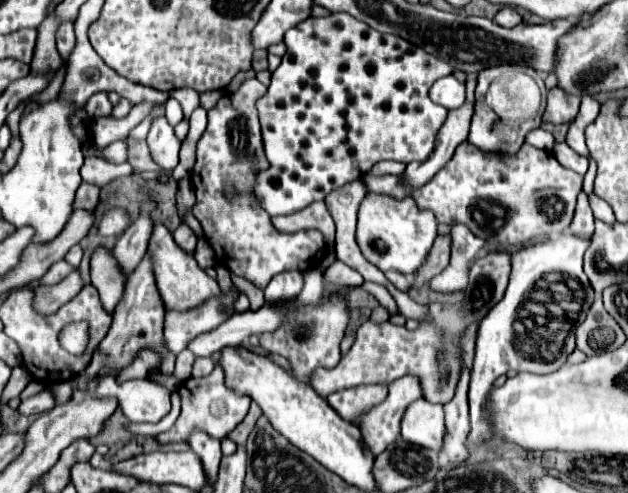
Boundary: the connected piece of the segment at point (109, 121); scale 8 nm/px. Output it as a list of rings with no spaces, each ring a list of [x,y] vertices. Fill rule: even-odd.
[[[138,104],[130,110],[128,116],[120,118],[120,120],[114,120],[114,118],[96,118],[92,124],[90,124],[90,132],[92,132],[92,140],[96,146],[100,148],[106,148],[108,144],[116,142],[116,140],[122,140],[128,136],[128,132],[142,122],[142,118],[150,112],[154,104]]]

